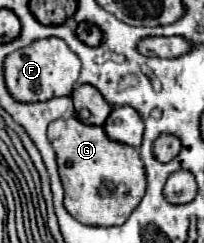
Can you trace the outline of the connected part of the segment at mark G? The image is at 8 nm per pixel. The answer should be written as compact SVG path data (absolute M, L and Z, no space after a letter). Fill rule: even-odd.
M76 116L50 122L48 140L56 150L58 172L64 186L64 208L82 224L124 224L146 192L146 172L138 150L110 140L102 126L82 124ZM102 184L114 186L114 192L100 194L98 190L102 188Z

